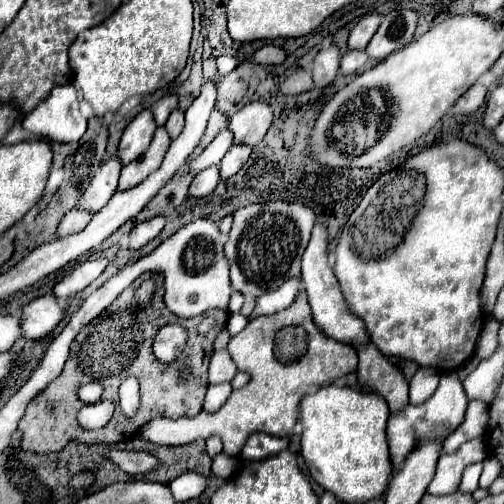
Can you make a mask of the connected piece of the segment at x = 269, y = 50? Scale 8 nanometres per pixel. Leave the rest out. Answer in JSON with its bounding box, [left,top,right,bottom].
[250,46,286,66]

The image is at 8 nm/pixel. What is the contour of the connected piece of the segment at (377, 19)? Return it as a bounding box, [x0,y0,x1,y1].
[348,14,382,50]

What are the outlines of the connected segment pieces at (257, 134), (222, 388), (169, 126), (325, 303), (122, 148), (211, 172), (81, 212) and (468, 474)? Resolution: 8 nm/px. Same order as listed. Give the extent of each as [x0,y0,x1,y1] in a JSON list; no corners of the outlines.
[[228,102,272,144],[204,382,232,412],[166,110,184,138],[302,224,368,346],[118,108,156,164],[190,166,220,198],[56,206,94,238],[460,463,482,492]]

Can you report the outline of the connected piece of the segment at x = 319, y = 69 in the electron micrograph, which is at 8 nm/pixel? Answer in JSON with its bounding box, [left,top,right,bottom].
[312,46,340,88]

